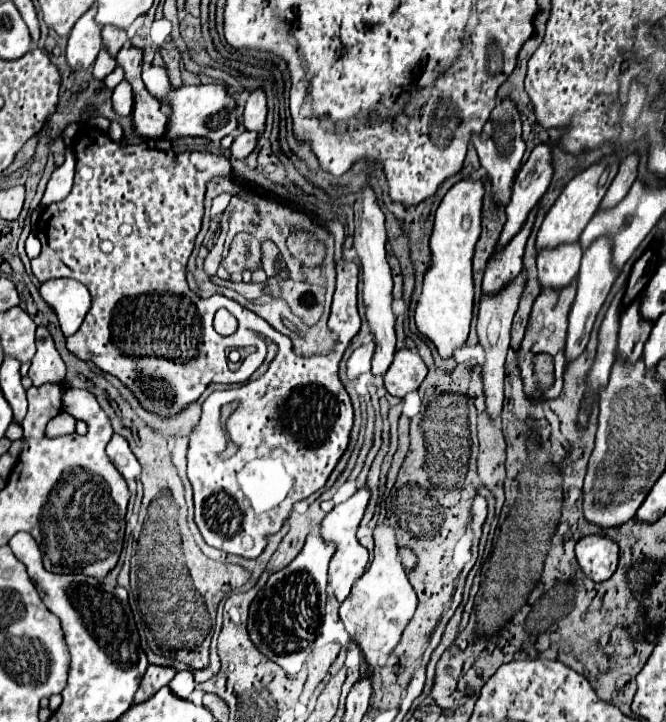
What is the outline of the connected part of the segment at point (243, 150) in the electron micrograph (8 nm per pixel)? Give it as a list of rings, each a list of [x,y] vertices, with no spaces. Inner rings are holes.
[[[248,131],[240,133],[230,147],[230,157],[232,159],[244,159],[248,153],[252,153],[256,149],[256,141],[258,141],[256,133],[248,133]]]

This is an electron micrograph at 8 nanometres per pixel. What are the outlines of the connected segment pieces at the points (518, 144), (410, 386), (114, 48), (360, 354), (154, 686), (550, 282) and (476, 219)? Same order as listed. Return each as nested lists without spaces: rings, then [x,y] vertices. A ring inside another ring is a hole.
[[[510,99],[498,101],[496,109],[492,111],[488,123],[484,125],[482,133],[472,137],[472,143],[478,151],[480,157],[480,165],[486,171],[486,177],[490,181],[490,195],[492,195],[492,203],[496,207],[506,207],[510,203],[512,197],[512,187],[514,187],[514,179],[520,171],[520,163],[522,163],[522,155],[526,151],[526,143],[522,139],[522,121],[520,121],[520,113],[516,109],[516,105]]]
[[[398,349],[394,353],[392,367],[388,367],[384,373],[384,385],[390,395],[402,399],[406,393],[420,387],[426,373],[428,369],[418,353],[412,353],[410,349]]]
[[[104,27],[102,29],[102,45],[110,53],[110,57],[116,57],[118,51],[128,43],[126,31],[120,31],[116,27]]]
[[[370,341],[370,343],[364,343],[362,347],[358,347],[358,349],[350,355],[350,359],[348,359],[348,363],[346,363],[346,367],[348,367],[348,379],[356,379],[358,375],[370,371],[372,353],[374,353],[374,343]]]
[[[150,665],[142,683],[140,683],[140,689],[134,697],[134,703],[140,703],[140,701],[146,701],[148,697],[152,697],[160,685],[168,685],[172,675],[176,675],[176,669],[174,667],[164,667],[164,665]]]
[[[580,243],[572,245],[560,245],[556,249],[542,251],[538,255],[538,281],[542,289],[554,289],[560,291],[572,283],[572,279],[578,273],[582,259]]]
[[[464,179],[456,183],[442,199],[430,237],[432,263],[424,275],[422,293],[416,305],[416,327],[428,337],[442,359],[454,357],[468,339],[472,307],[474,307],[474,285],[472,285],[472,255],[474,245],[480,237],[480,211],[482,211],[484,187],[480,181]]]

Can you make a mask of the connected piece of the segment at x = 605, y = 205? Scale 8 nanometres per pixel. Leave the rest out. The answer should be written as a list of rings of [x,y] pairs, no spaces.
[[[630,155],[626,161],[622,161],[610,189],[606,191],[606,195],[600,203],[600,209],[612,209],[626,197],[632,183],[636,181],[636,167],[638,167],[638,155]]]

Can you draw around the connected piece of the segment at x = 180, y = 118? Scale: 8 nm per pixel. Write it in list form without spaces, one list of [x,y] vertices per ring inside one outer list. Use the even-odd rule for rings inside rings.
[[[150,67],[148,71],[142,71],[142,81],[146,89],[158,99],[170,105],[170,117],[168,117],[168,139],[180,139],[180,137],[204,137],[210,141],[222,141],[226,135],[230,135],[238,127],[238,119],[234,113],[234,99],[226,95],[226,87],[222,85],[194,85],[194,87],[172,87],[168,73],[164,67]]]

